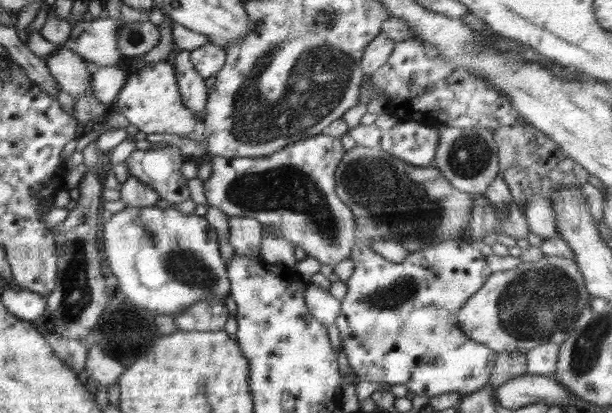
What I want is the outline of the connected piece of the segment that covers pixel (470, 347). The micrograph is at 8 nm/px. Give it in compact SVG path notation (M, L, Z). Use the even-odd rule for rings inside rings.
M360 238L352 248L350 259L353 261L354 271L351 273L349 279L345 281L347 293L341 301L340 313L339 316L335 318L334 325L339 329L343 351L347 356L352 372L357 374L357 380L361 382L364 380L365 382L387 382L387 384L390 385L405 384L408 390L411 390L411 392L414 392L416 395L428 397L434 397L443 393L459 393L461 396L465 397L469 396L469 394L476 393L487 384L493 370L497 353L491 350L487 345L475 342L472 338L467 337L467 335L463 333L463 329L461 329L459 323L457 323L459 322L457 314L459 314L461 307L469 301L470 297L473 297L473 294L477 293L477 290L480 290L483 283L489 278L489 275L493 273L489 270L489 266L487 266L483 253L480 251L480 246L477 247L460 238L449 239L409 253L403 262L392 262L381 256L381 254L373 251L366 239Z

